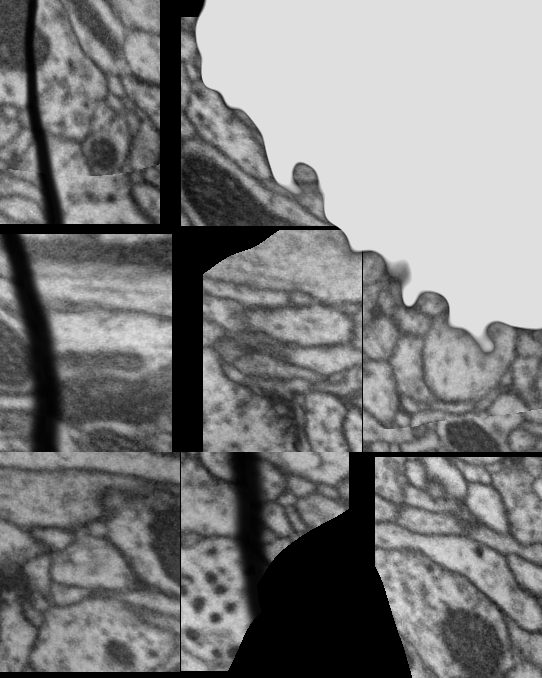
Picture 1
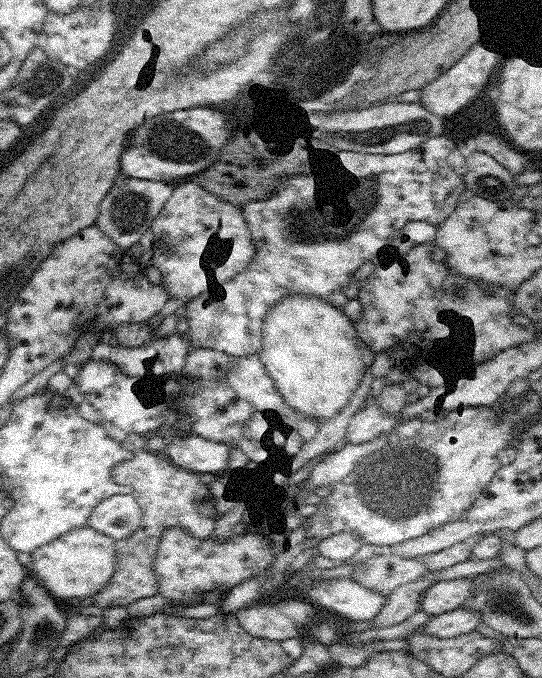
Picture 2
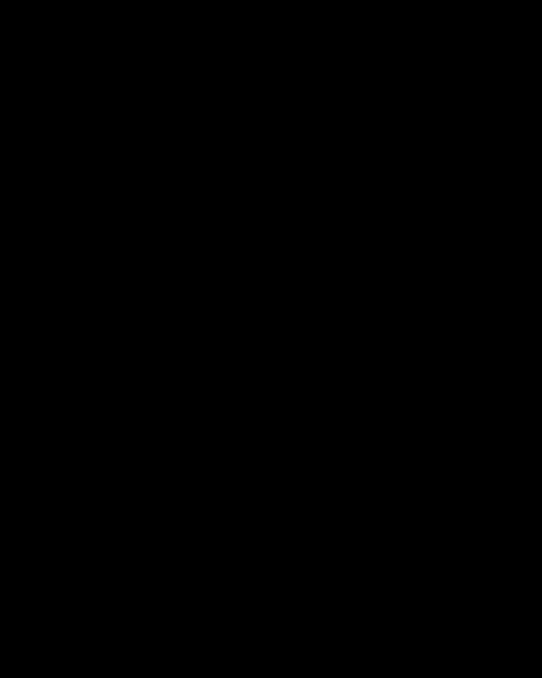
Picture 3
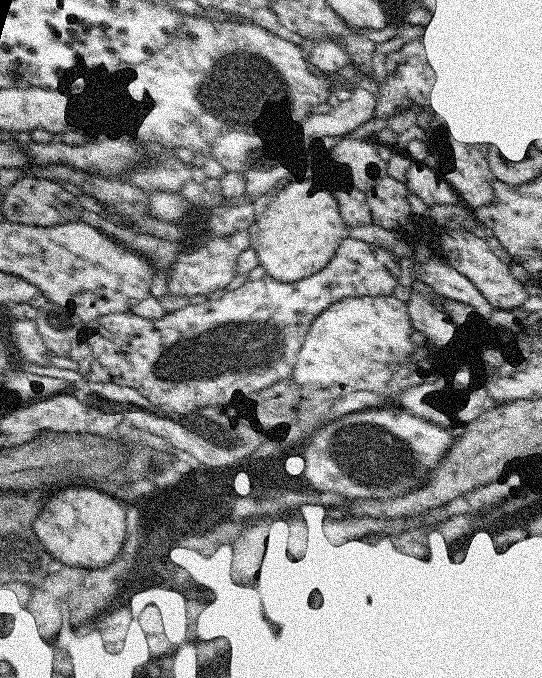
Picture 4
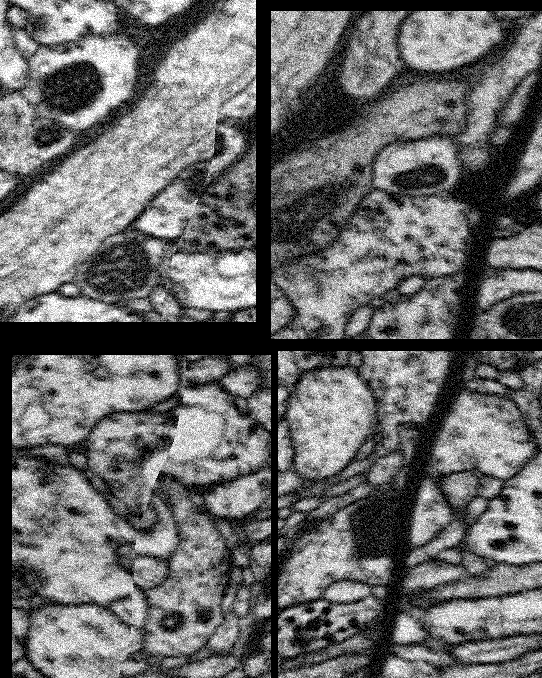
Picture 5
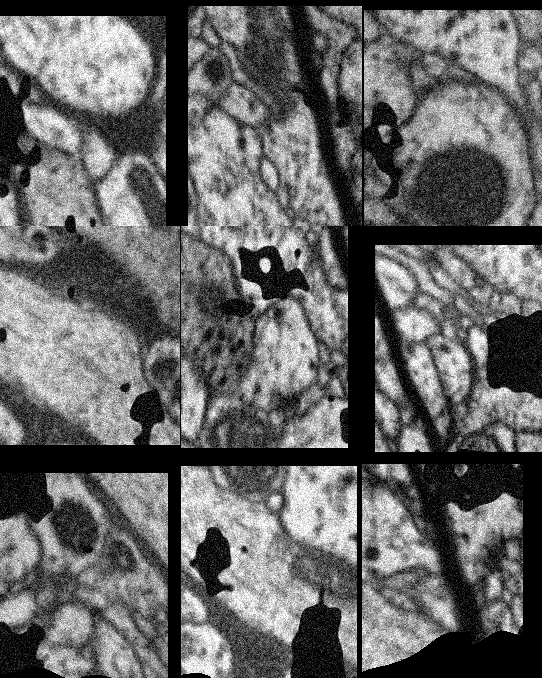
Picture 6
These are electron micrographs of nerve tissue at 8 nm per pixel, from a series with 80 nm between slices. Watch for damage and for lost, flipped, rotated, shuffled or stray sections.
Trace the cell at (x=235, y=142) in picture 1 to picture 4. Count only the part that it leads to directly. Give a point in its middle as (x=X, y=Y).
(x=249, y=2)

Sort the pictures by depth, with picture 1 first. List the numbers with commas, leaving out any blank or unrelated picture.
1, 4, 2, 6, 5

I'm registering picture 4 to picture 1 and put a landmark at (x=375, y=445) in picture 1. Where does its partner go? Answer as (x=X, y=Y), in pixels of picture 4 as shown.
(x=344, y=92)

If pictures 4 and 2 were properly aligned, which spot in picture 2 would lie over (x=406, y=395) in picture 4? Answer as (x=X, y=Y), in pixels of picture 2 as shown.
(x=166, y=197)

